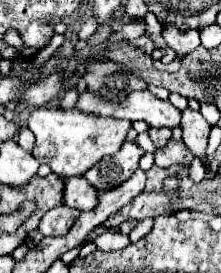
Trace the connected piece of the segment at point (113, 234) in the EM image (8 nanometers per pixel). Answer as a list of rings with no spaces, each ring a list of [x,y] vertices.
[[[108,230],[108,232],[102,232],[102,234],[98,234],[92,242],[96,244],[98,250],[104,250],[104,252],[110,252],[110,250],[122,250],[122,248],[126,248],[126,246],[130,244],[128,236],[122,234],[120,230]]]

